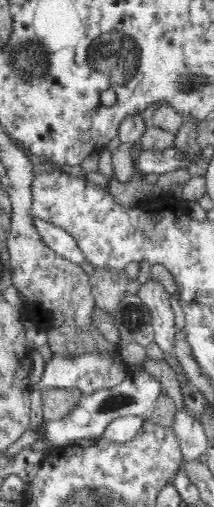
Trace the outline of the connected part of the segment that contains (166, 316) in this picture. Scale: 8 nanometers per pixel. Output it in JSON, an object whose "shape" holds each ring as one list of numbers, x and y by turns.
{"shape":[[151,277,144,285,141,285,137,298,148,307,152,314,151,324,154,328,156,344,165,355,172,355,176,322,166,287,160,283,160,279]]}

